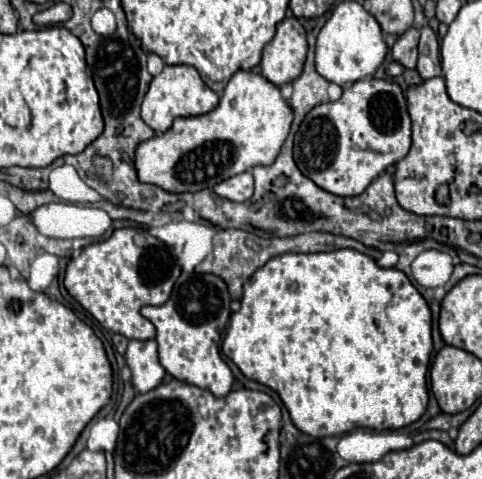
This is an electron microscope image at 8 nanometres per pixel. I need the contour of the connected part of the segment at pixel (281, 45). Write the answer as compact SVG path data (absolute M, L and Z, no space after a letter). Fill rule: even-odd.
M291 16L277 24L273 40L263 48L261 72L267 80L277 86L293 82L303 68L307 52L305 28L301 22Z

